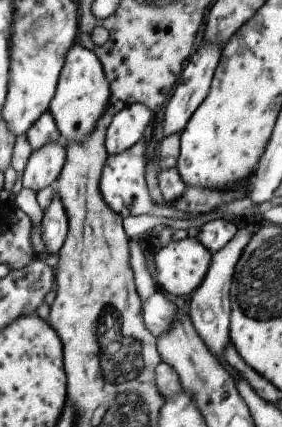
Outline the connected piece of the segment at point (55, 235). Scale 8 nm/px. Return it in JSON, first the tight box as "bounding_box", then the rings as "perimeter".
{"bounding_box":[41,193,68,259],"perimeter":[[[56,193],[47,209],[44,209],[42,240],[46,245],[46,250],[41,256],[47,259],[59,253],[68,234],[68,217],[62,205],[63,202]]]}

